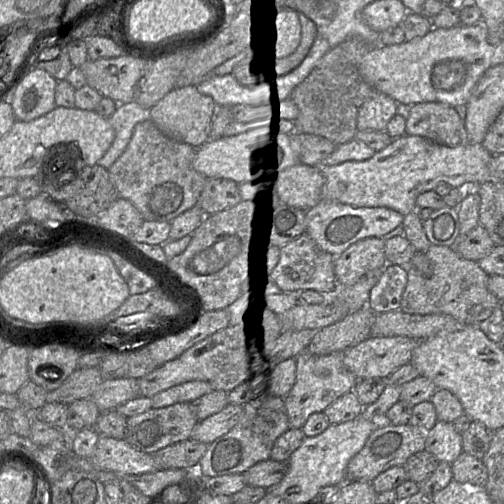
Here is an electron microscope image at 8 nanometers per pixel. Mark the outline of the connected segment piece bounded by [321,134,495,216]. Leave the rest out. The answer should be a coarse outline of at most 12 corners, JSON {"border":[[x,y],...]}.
{"border":[[404,134],[321,168],[322,199],[418,212],[440,182],[495,181],[482,144]]}

